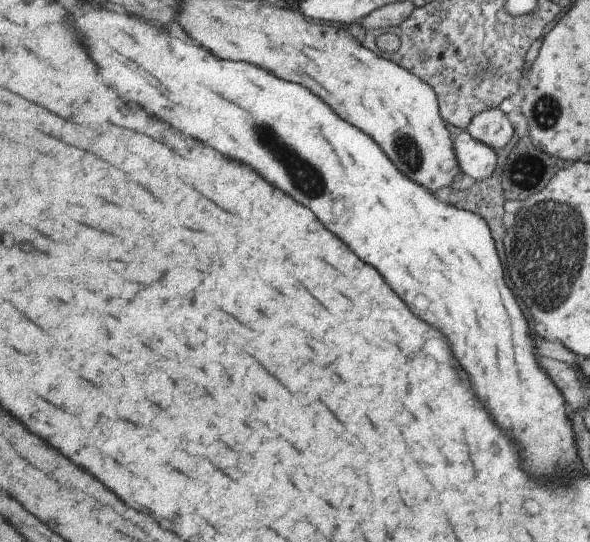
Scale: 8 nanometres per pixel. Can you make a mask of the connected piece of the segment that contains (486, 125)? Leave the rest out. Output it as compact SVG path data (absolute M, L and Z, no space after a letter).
M499 107L483 111L466 129L468 134L498 152L510 142L514 132L510 118Z

